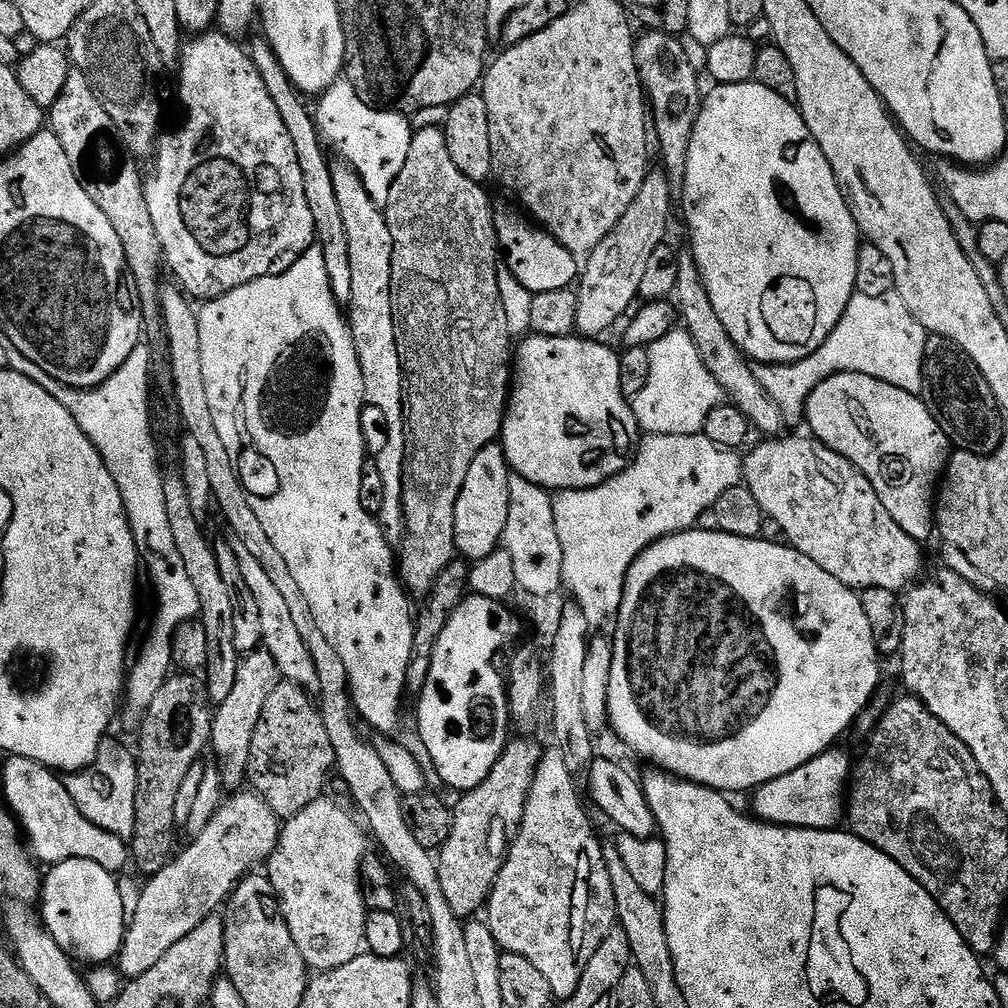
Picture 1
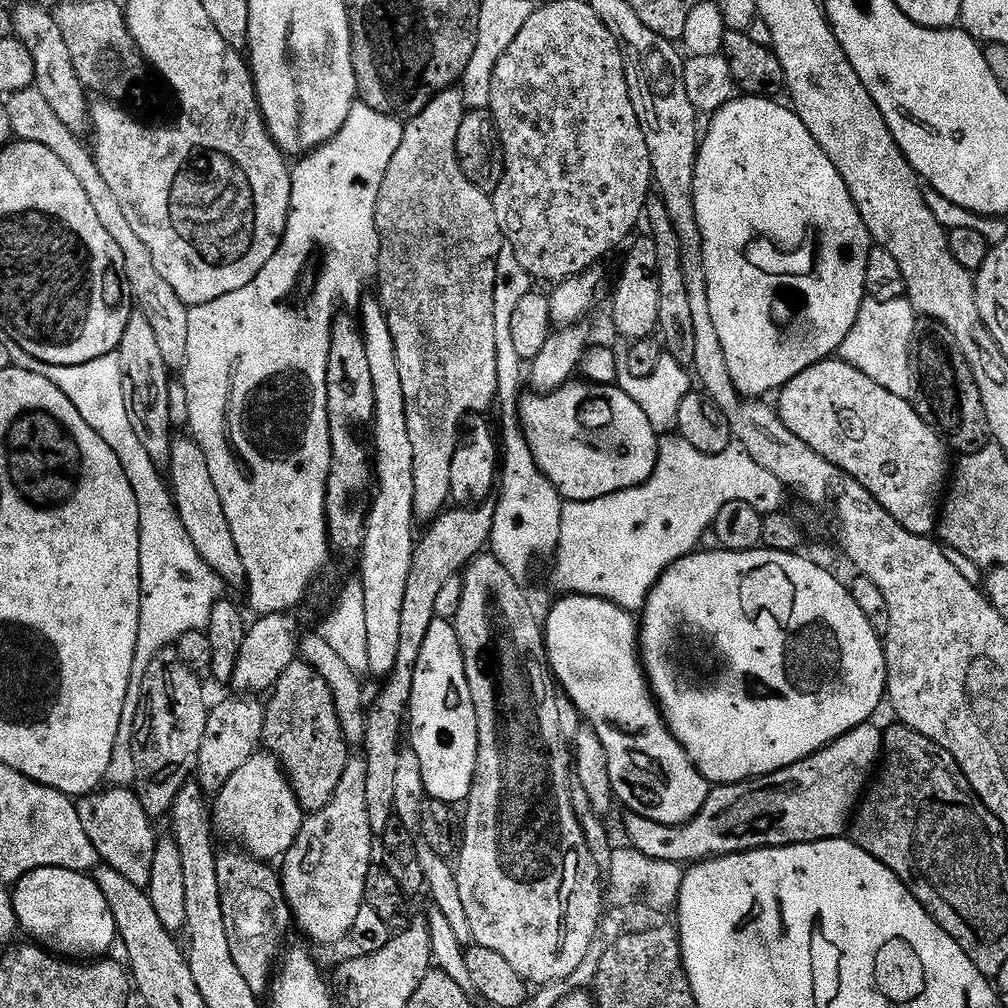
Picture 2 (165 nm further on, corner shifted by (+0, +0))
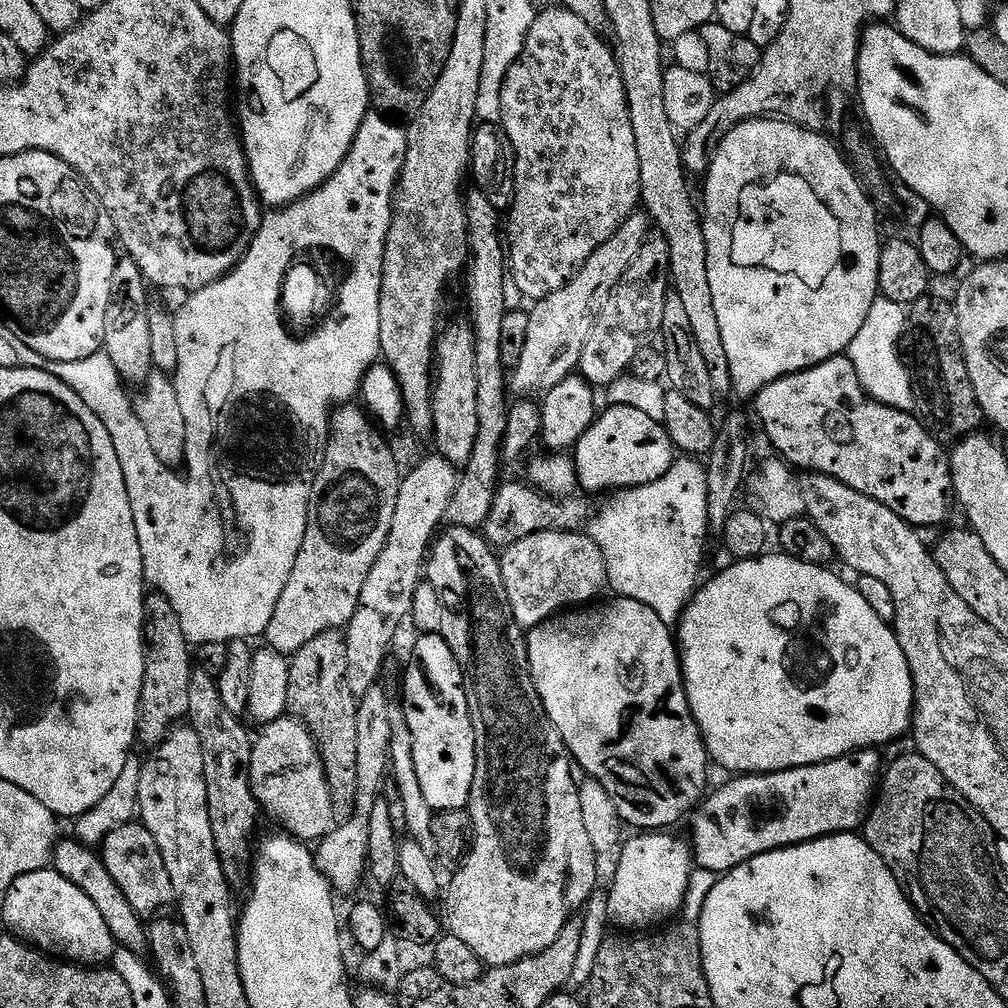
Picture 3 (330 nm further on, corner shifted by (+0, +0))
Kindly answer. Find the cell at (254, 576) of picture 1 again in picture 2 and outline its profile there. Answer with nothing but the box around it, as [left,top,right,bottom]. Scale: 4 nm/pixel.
[166,434,246,585]

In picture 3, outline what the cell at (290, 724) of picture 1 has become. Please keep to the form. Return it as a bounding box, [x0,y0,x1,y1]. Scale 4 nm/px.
[288,630,358,821]

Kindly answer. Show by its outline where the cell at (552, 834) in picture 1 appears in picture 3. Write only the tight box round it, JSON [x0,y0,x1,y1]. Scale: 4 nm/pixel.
[426,527,597,968]

